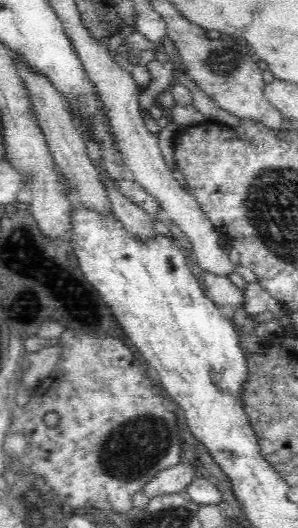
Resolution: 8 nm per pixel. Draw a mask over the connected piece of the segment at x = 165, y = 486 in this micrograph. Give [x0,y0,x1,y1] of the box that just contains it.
[142,463,194,497]

